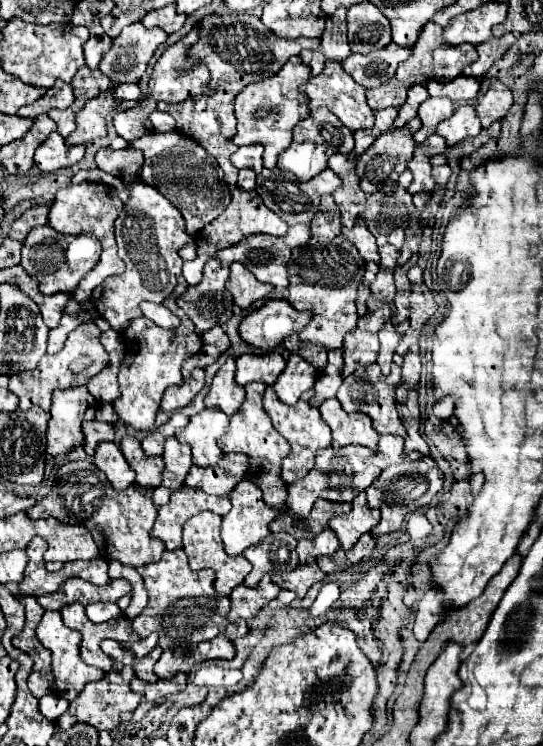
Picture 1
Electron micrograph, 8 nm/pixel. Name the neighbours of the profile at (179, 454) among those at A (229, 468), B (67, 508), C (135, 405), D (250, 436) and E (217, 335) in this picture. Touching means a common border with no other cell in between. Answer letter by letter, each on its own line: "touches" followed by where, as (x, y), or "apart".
A: touches (187, 474)
B: touches (153, 500)
C: apart
D: apart
E: apart

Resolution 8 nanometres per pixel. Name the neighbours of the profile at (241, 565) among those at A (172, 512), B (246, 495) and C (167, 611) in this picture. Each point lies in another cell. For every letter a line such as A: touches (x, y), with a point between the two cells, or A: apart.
A: touches (194, 515)
B: touches (223, 542)
C: touches (204, 569)

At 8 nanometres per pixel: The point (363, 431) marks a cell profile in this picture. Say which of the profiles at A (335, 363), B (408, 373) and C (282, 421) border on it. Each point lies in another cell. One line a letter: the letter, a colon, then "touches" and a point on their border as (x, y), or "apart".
A: touches (327, 398)
B: apart
C: touches (327, 425)

